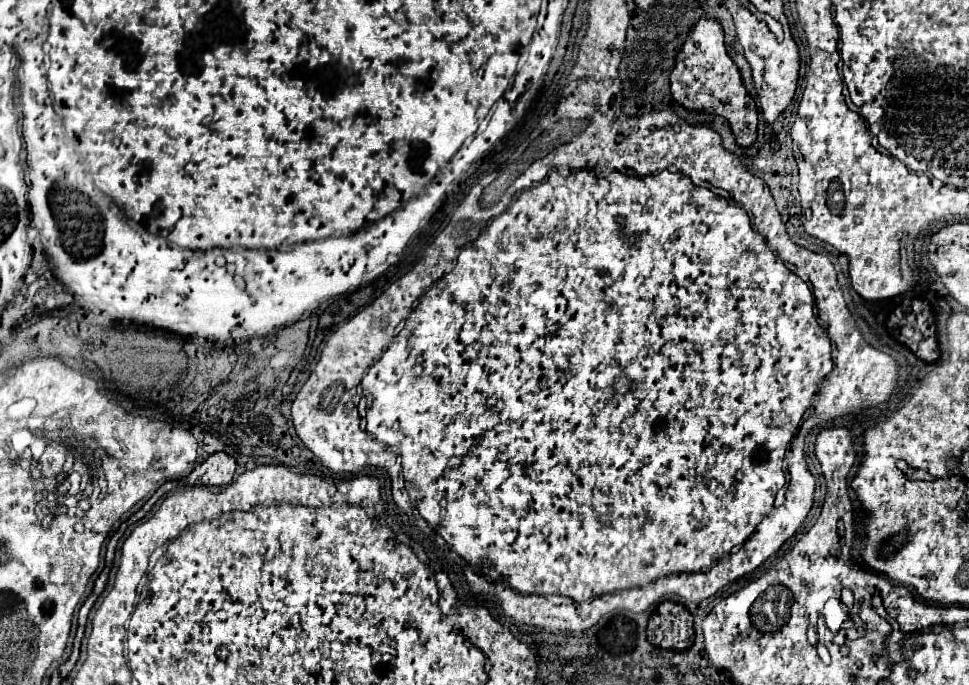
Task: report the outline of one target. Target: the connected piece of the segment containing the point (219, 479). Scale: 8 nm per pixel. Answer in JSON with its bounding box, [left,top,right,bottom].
[182,452,236,486]

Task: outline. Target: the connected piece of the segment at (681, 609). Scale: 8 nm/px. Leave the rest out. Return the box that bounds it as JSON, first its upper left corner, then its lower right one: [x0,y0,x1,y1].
[648,600,694,650]

